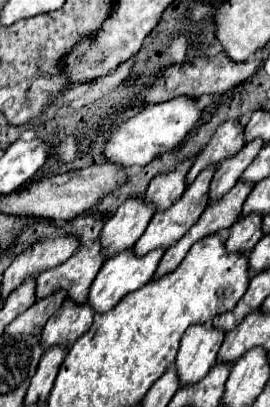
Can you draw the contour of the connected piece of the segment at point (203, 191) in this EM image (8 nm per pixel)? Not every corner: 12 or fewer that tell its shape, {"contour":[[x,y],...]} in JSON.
{"contour":[[205,168],[171,208],[155,212],[135,256],[167,250],[207,206],[217,168]]}

